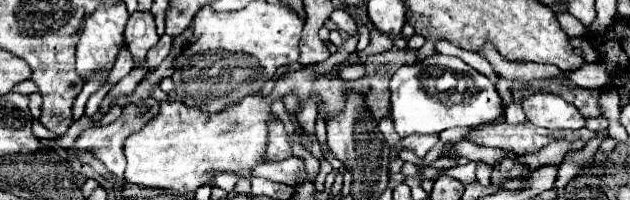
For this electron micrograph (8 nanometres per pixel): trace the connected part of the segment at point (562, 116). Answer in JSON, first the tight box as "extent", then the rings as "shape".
{"extent":[523,92,585,130],"shape":[[[537,92],[523,100],[523,110],[529,122],[551,130],[579,130],[585,126],[585,118],[579,110],[551,92]]]}

